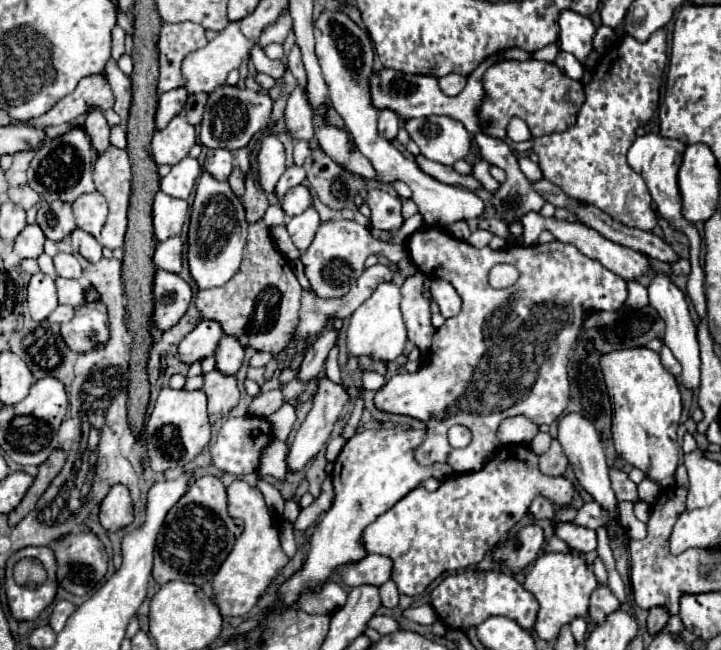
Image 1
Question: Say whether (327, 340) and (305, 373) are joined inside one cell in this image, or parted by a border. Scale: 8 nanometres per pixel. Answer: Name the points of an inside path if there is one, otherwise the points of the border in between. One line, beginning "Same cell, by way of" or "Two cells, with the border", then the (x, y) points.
Same cell, by way of (311, 367)

